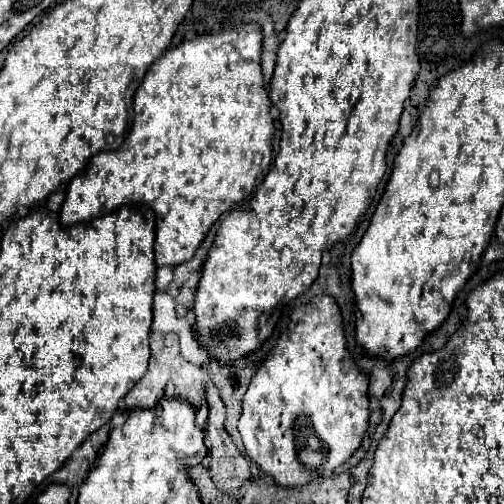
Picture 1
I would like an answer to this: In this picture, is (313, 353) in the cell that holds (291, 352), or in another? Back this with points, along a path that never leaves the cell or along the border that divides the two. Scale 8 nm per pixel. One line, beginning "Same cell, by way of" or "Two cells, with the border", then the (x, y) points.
Same cell, by way of (301, 360)

